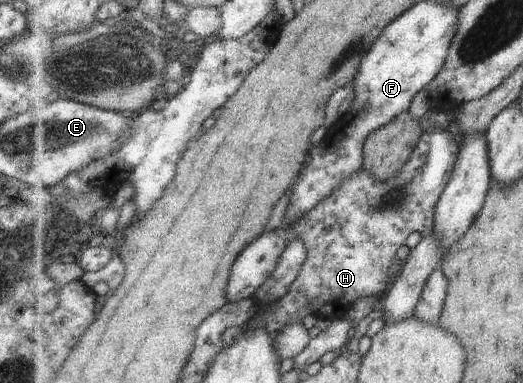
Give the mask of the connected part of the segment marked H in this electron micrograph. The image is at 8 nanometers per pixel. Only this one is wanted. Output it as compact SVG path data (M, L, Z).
M430 128L424 132L412 158L395 177L382 182L362 169L345 180L333 195L296 221L292 231L307 247L307 257L301 271L287 293L280 298L277 309L269 305L265 311L254 315L249 323L257 326L260 320L266 321L269 333L274 333L289 322L296 322L309 314L321 319L341 320L357 299L385 291L390 282L389 269L407 237L415 231L421 230L422 236L429 236L434 231L436 207L456 169L459 154L459 147L447 129Z

